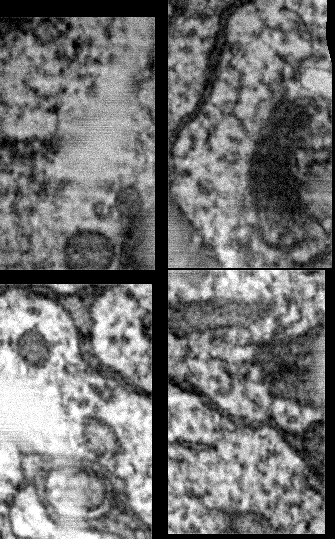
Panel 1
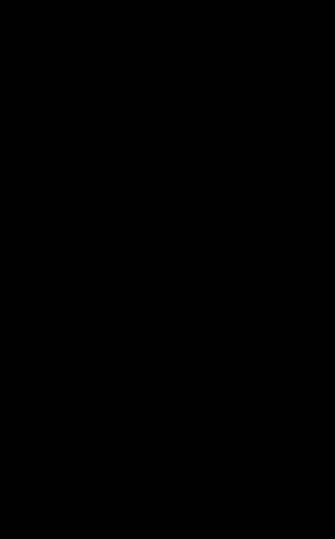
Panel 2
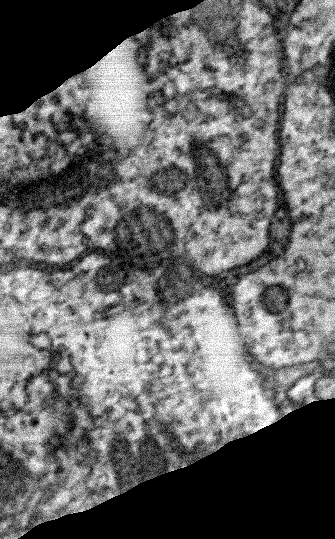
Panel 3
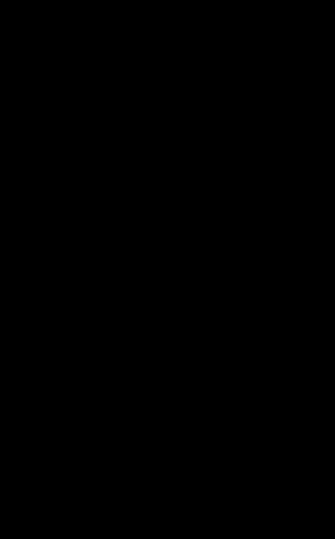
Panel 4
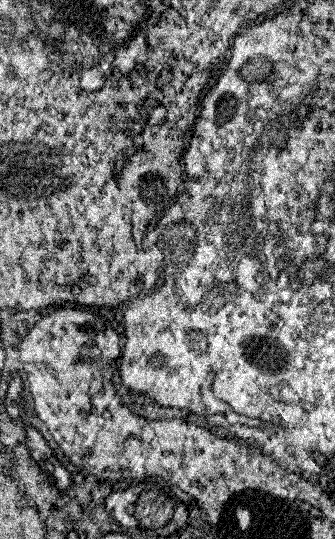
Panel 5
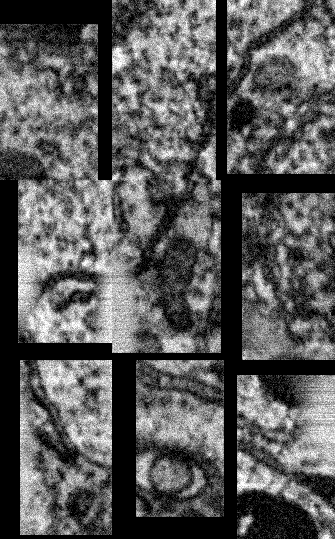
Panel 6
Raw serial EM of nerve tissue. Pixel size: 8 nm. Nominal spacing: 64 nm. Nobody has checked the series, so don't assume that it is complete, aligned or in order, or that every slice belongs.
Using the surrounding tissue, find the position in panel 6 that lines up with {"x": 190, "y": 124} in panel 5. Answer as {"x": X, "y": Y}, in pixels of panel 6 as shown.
{"x": 193, "y": 137}

